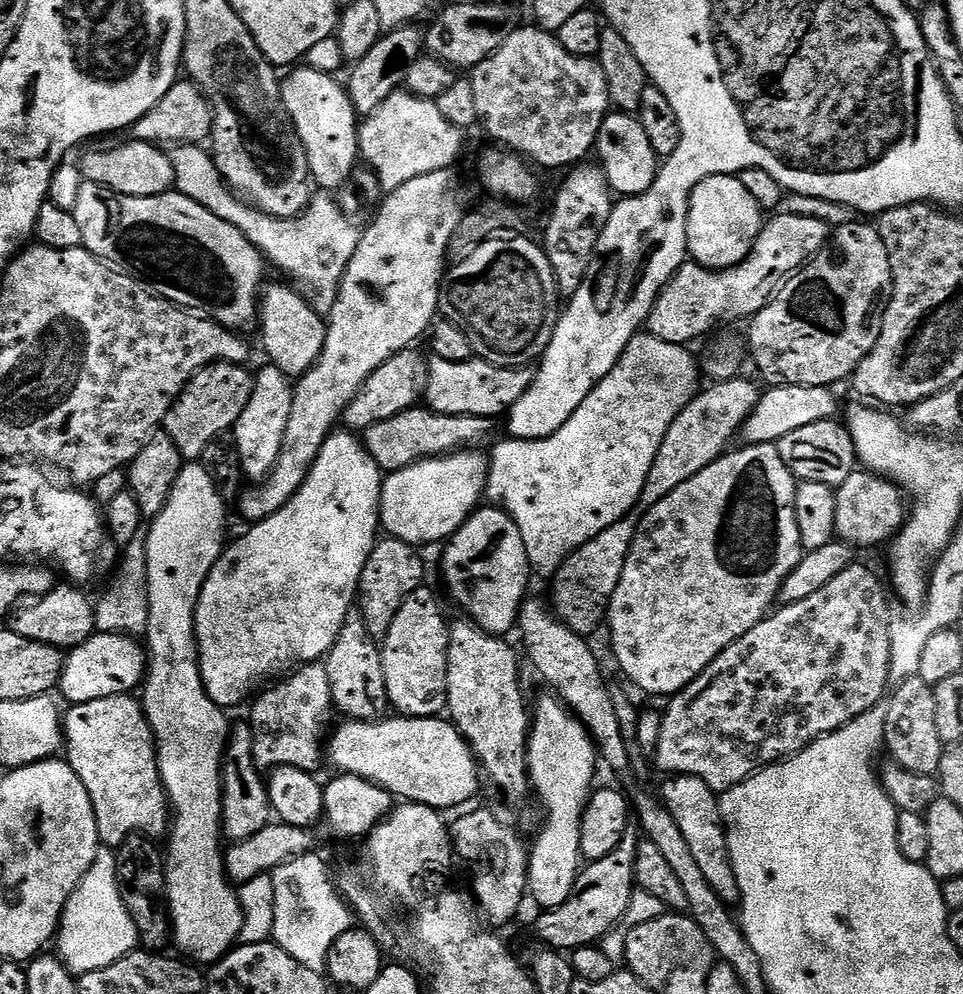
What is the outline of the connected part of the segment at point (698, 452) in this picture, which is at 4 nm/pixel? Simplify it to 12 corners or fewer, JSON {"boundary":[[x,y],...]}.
{"boundary":[[705,387],[674,419],[638,503],[653,508],[725,455],[761,389]]}

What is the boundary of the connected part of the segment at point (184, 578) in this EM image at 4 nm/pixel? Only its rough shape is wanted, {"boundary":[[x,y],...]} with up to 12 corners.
{"boundary":[[203,463],[148,528],[144,716],[170,805],[171,939],[211,966],[243,910],[220,852],[230,723],[196,607],[226,547]]}

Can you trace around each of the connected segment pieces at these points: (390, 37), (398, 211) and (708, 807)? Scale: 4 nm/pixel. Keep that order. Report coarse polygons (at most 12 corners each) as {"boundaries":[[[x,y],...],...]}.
{"boundaries":[[[385,31],[351,65],[346,89],[357,117],[401,91],[424,52],[424,32]],[[455,167],[379,201],[295,381],[270,518],[362,382],[431,329],[466,214]],[[697,776],[658,791],[706,882],[732,906],[738,878],[717,793]]]}

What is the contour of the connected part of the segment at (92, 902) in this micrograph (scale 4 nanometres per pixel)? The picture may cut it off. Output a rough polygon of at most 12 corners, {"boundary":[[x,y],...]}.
{"boundary":[[115,851],[64,907],[58,955],[74,974],[137,951]]}

